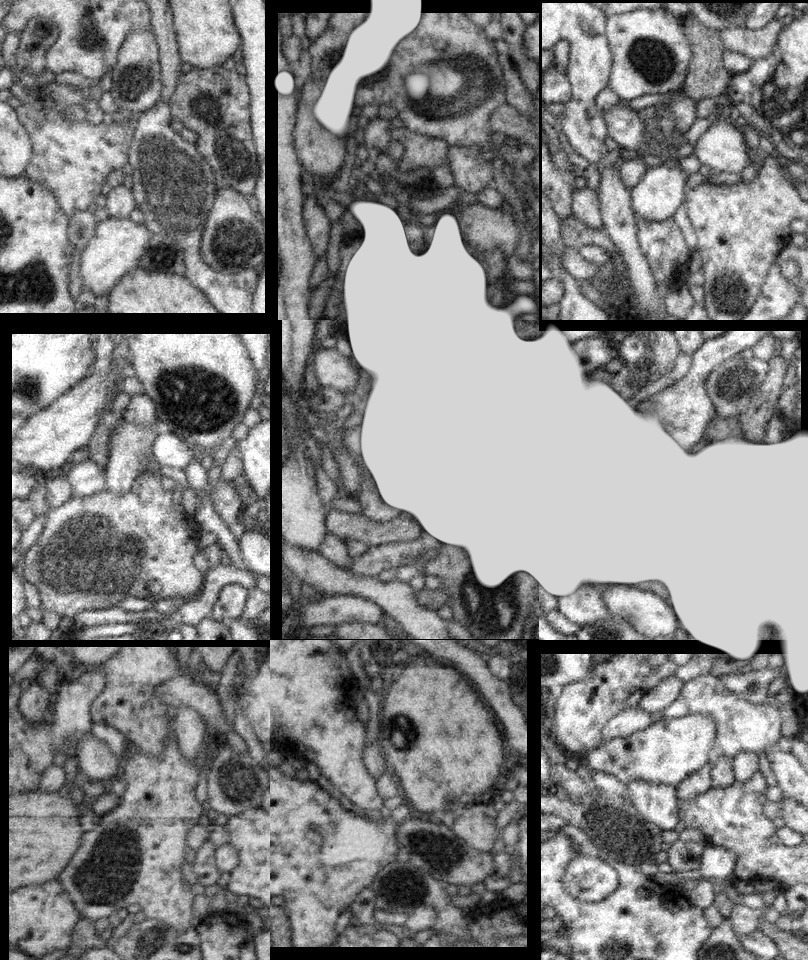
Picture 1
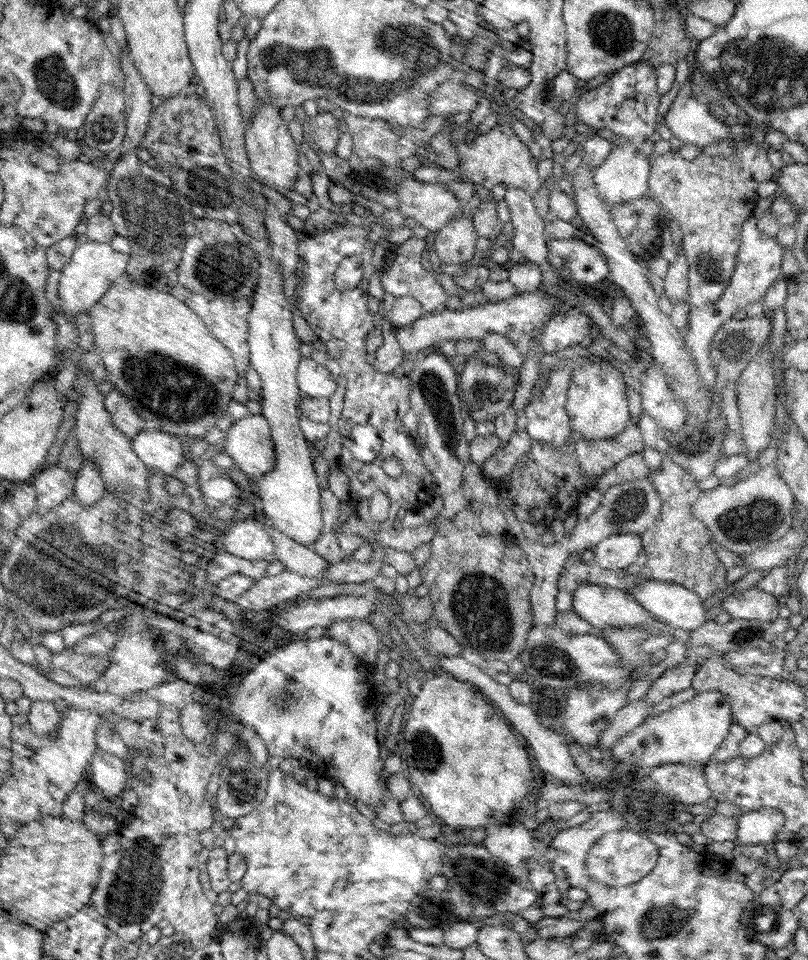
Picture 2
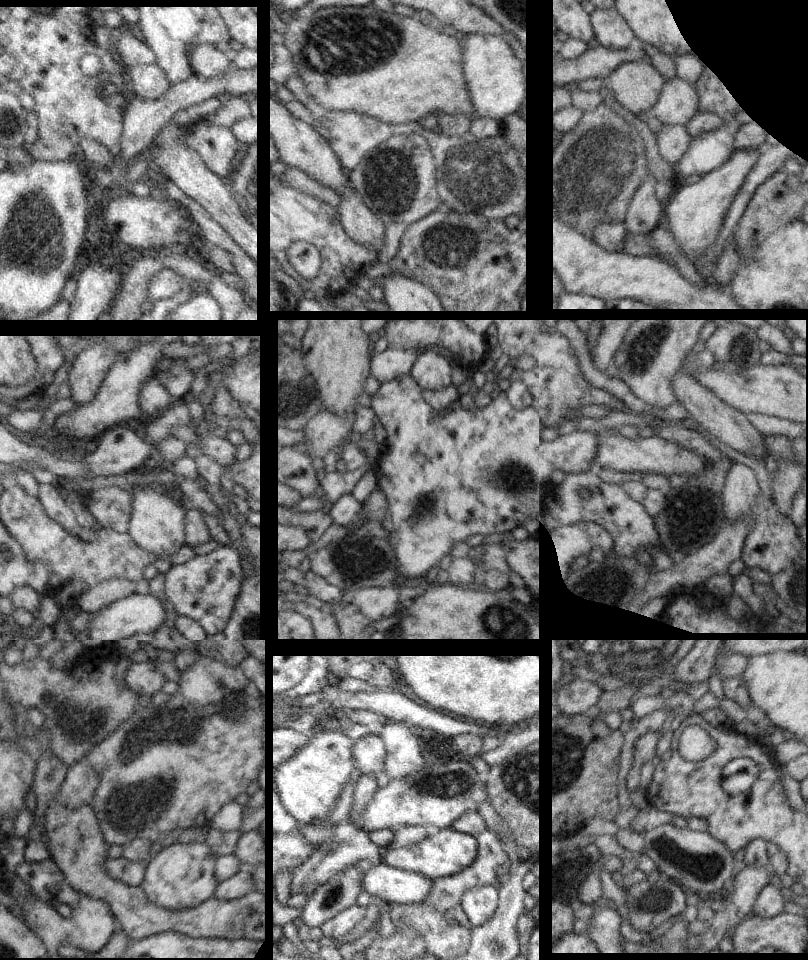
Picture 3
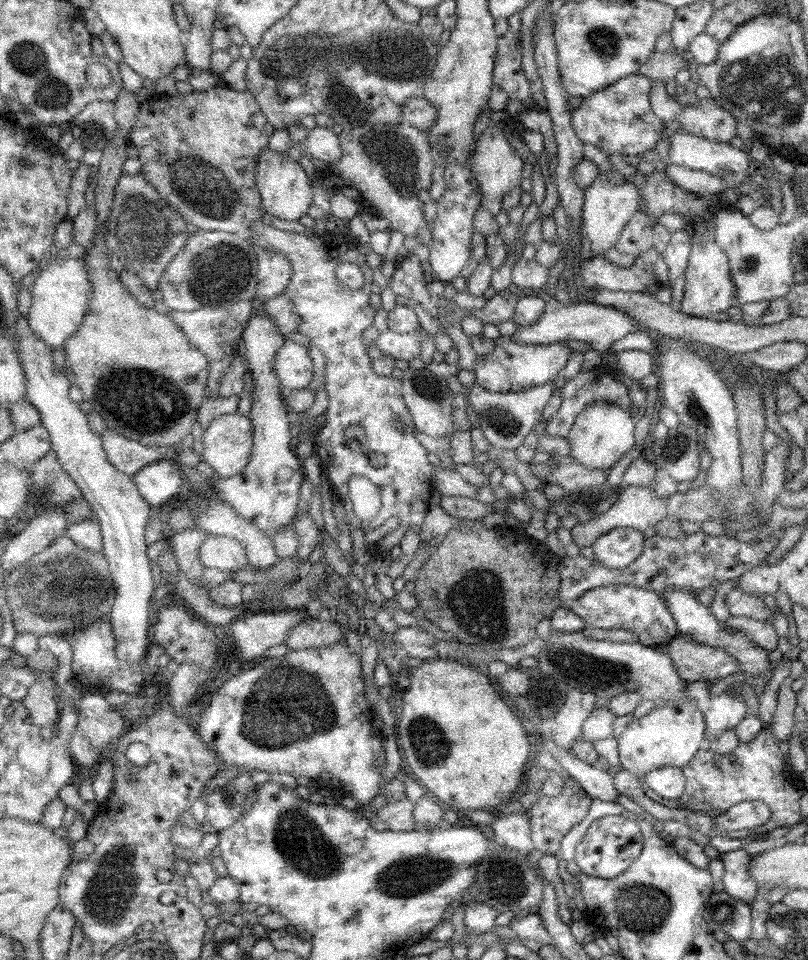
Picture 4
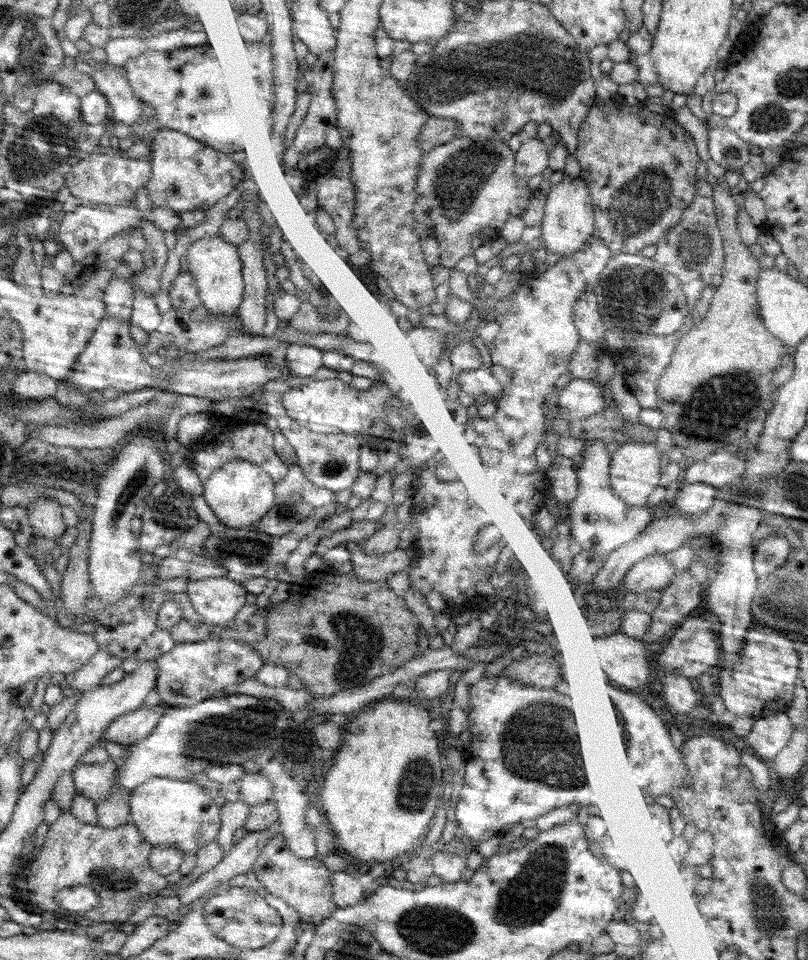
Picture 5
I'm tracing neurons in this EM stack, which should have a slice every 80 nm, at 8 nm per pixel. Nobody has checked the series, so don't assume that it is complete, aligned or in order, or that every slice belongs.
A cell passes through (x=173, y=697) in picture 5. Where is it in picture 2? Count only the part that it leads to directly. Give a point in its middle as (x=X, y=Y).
(x=603, y=608)

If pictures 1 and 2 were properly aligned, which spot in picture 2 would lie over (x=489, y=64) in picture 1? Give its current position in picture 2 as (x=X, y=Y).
(x=436, y=45)

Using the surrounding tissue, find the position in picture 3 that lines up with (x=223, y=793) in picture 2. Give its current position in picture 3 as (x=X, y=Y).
(x=13, y=106)

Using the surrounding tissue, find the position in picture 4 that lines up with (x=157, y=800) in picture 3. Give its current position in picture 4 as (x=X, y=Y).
(x=390, y=49)

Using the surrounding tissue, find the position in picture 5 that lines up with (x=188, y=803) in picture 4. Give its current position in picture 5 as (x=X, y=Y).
(x=684, y=825)

